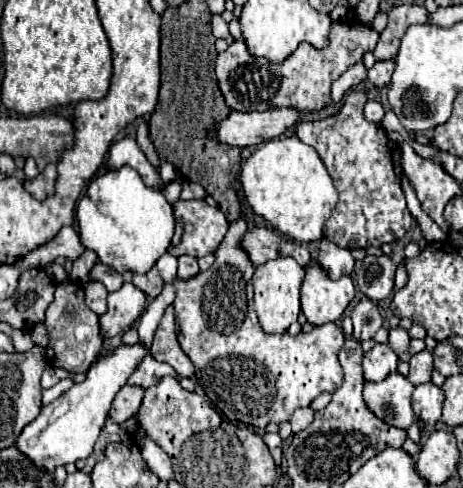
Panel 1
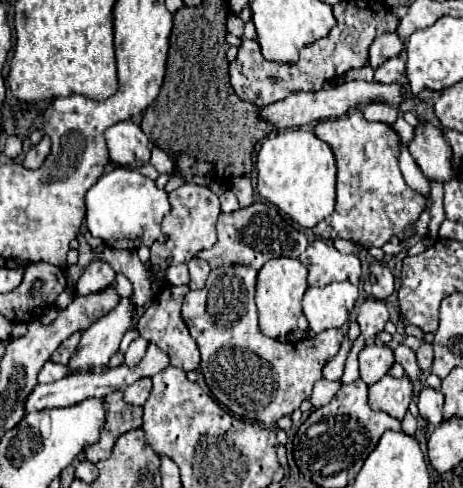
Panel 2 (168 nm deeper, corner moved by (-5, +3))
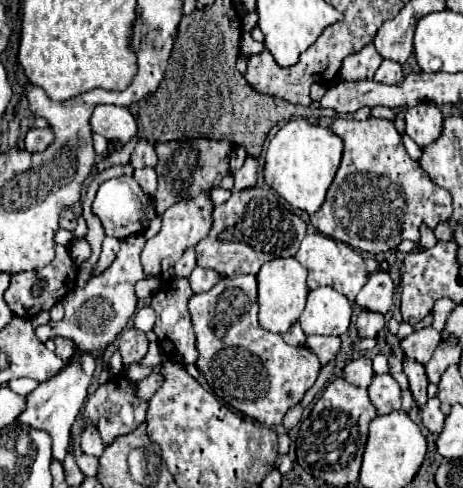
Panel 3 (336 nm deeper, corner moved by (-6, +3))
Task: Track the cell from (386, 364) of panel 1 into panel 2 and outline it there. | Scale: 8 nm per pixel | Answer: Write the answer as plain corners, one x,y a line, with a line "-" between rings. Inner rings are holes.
366,344
358,354
358,362
360,362
360,378
370,386
388,374
396,358
394,352
384,344

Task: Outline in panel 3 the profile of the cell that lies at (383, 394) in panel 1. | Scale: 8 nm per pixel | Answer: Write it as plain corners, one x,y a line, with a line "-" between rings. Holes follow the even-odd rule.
391,374
375,376
373,382
371,382
371,386
369,386
369,400
377,408
377,414
387,414
387,412
399,410
401,408
401,388
399,388
399,384
395,382
395,378

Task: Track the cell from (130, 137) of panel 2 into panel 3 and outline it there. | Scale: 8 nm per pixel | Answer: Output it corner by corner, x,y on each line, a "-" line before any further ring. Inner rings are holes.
97,104
91,118
91,130
105,136
107,140
129,142
131,136
137,134
137,122
127,108
113,104

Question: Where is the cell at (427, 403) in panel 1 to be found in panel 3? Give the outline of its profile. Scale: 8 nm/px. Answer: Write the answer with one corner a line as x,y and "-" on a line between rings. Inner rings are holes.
429,398
429,402
427,402
425,408
421,410
423,424
425,424
425,428
427,428
429,432
433,432
433,434
439,434
439,432
443,430
443,420
445,420
445,416
443,416
443,412
441,412
439,406
441,406
441,404
439,404
437,398

